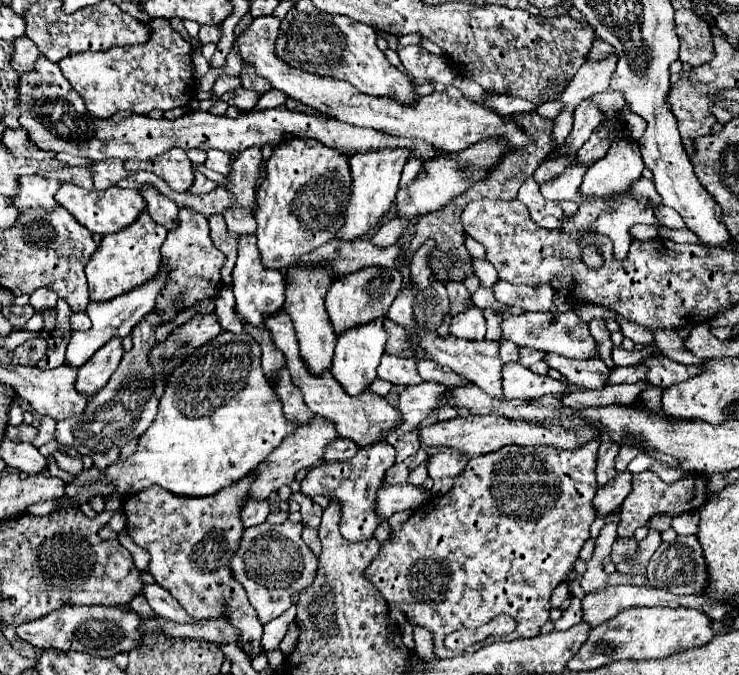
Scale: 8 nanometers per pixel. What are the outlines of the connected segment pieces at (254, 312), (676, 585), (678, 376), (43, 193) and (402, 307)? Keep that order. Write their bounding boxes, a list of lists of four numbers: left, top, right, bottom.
[[233,235,285,327],[645,535,707,595],[645,357,689,389],[13,175,61,211],[389,285,417,327]]

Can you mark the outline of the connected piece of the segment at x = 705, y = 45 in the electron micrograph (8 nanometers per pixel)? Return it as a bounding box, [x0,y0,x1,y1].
[674,9,714,65]

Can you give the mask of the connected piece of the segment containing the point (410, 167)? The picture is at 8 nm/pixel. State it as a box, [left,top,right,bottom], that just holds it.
[399,161,421,189]

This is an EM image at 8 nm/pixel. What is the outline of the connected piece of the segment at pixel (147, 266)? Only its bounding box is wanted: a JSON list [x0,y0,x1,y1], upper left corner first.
[85,213,167,301]

